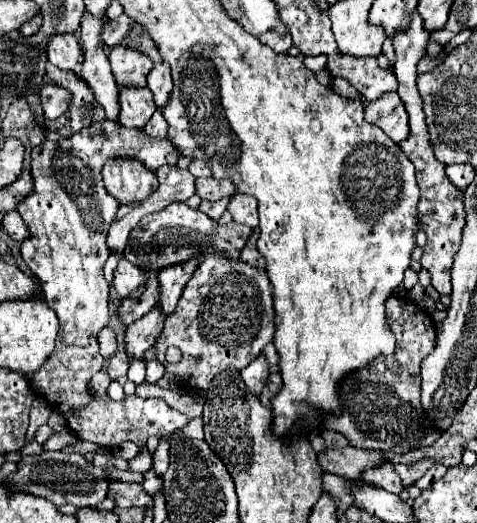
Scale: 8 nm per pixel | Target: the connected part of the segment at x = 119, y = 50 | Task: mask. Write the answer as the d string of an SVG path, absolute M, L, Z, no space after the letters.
M118 45L110 51L110 65L118 87L146 87L146 75L154 67L148 57L136 53L134 49L126 49Z

